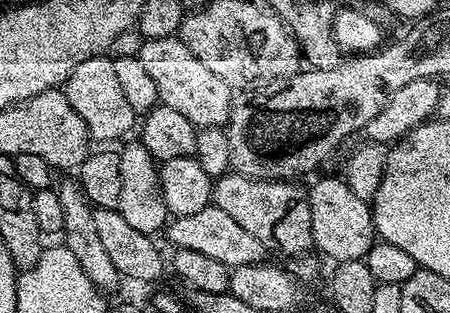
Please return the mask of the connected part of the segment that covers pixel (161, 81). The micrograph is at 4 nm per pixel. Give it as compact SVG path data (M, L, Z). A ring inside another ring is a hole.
M180 35L154 40L142 39L141 49L135 55L147 69L147 74L155 81L157 99L171 106L171 110L184 114L198 130L203 128L225 128L229 122L235 90L219 74L215 74L181 40Z

